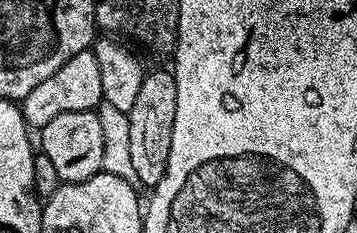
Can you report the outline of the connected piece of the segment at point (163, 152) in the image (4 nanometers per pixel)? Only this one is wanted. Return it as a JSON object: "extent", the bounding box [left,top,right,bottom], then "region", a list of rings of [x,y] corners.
{"extent":[131,71,177,190],"region":[[[146,71],[143,86],[135,97],[135,106],[131,106],[131,163],[135,170],[137,184],[146,184],[149,190],[156,188],[167,170],[167,158],[171,154],[171,130],[175,126],[175,106],[177,105],[177,87],[172,71]]]}

